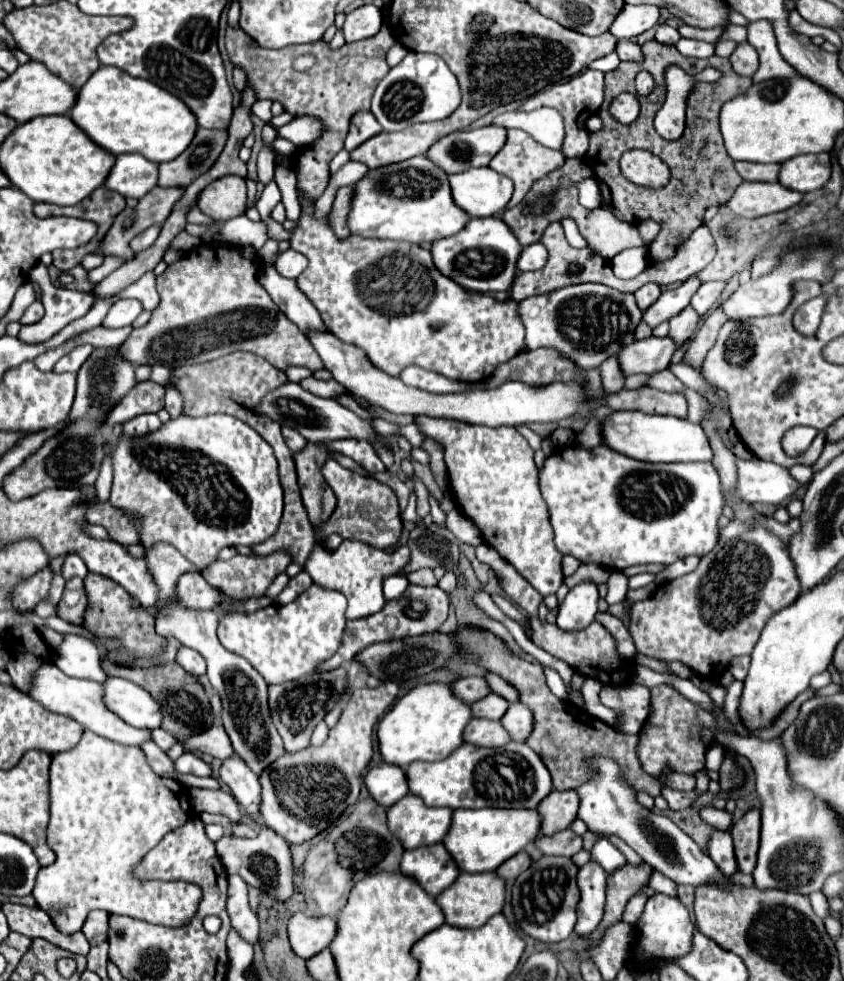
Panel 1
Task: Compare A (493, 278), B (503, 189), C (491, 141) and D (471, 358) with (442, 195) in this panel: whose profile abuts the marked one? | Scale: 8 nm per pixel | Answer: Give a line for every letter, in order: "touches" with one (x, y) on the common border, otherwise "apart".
A: touches (450, 234)
B: touches (453, 201)
C: touches (435, 165)
D: touches (386, 239)

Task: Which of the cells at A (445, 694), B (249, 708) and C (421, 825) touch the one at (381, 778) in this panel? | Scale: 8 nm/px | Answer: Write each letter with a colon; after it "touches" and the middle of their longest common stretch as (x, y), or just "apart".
A: touches (393, 764)
B: apart
C: touches (397, 801)

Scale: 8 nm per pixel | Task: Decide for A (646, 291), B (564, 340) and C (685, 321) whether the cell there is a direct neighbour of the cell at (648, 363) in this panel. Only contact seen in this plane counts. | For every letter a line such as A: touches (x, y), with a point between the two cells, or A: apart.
A: apart
B: touches (624, 346)
C: touches (673, 339)

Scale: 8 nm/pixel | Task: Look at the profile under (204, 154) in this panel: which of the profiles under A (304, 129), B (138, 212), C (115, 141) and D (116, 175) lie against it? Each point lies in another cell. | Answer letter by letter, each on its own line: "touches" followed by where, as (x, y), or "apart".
A: apart
B: touches (171, 186)
C: touches (183, 151)
D: touches (157, 174)

